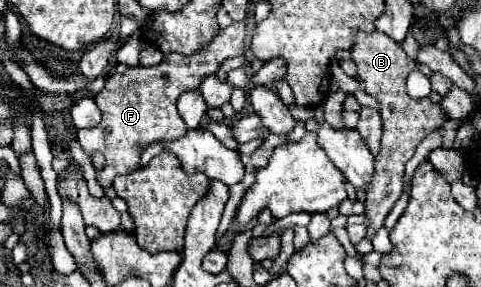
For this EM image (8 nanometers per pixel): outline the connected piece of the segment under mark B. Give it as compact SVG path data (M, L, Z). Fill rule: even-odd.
M374 31L370 35L358 33L356 43L352 47L352 59L358 67L358 79L360 79L362 87L380 103L380 115L382 115L382 125L384 125L382 151L374 163L374 167L376 167L374 181L366 189L366 211L364 211L364 217L368 221L366 239L372 241L376 231L380 227L384 227L386 215L390 213L390 209L394 207L394 203L398 201L398 197L404 191L402 175L404 175L406 161L414 155L418 143L426 135L430 135L442 127L442 123L446 121L446 115L442 113L442 107L438 103L432 103L428 97L414 99L408 95L406 77L410 71L416 71L418 65L388 35L384 35L380 31Z

